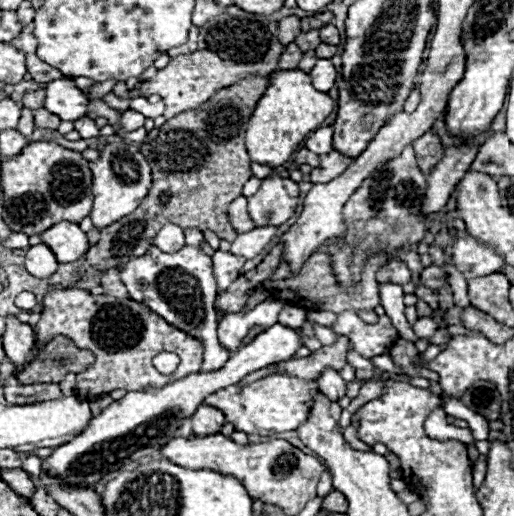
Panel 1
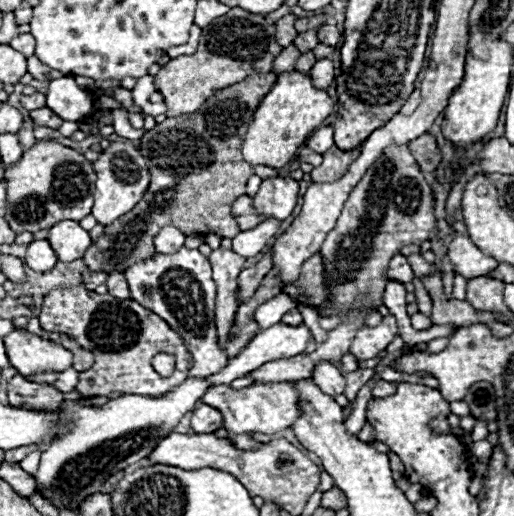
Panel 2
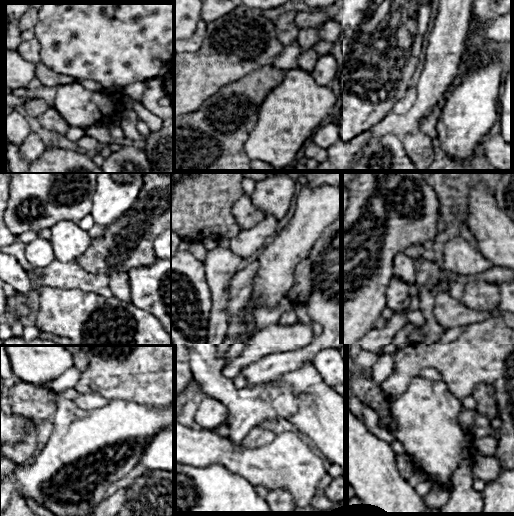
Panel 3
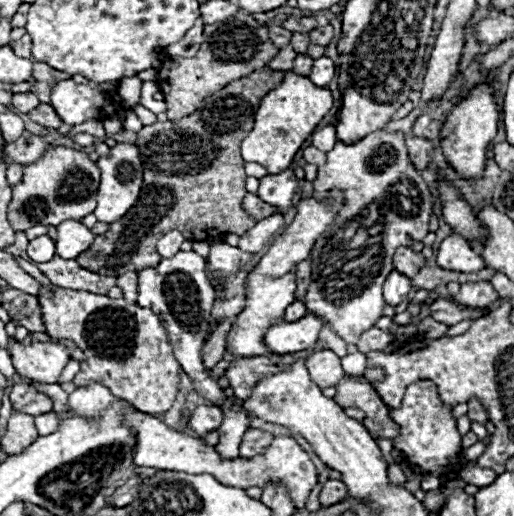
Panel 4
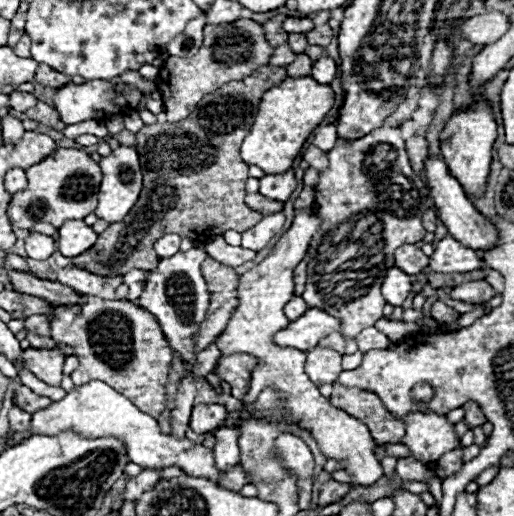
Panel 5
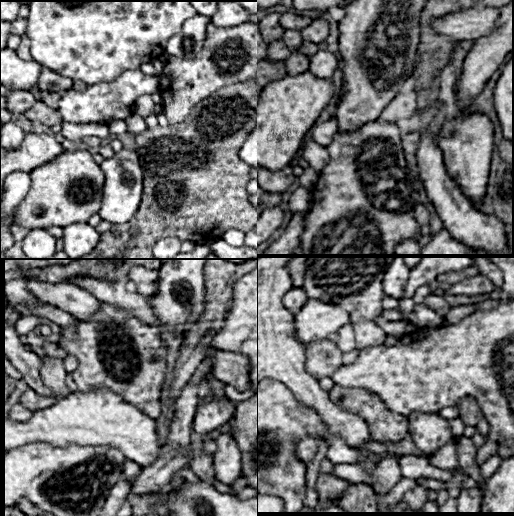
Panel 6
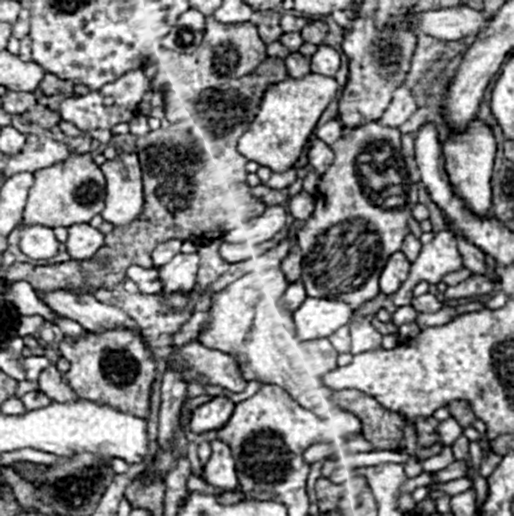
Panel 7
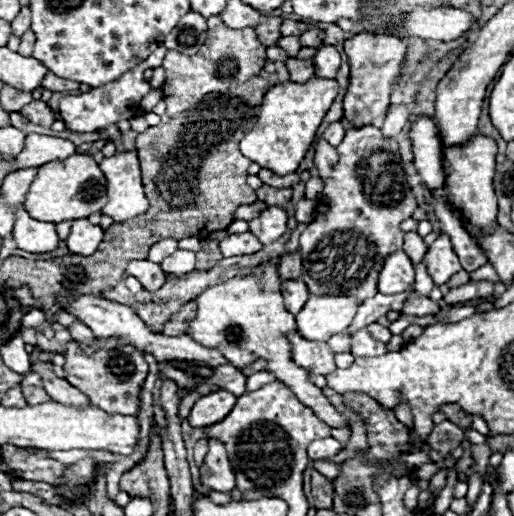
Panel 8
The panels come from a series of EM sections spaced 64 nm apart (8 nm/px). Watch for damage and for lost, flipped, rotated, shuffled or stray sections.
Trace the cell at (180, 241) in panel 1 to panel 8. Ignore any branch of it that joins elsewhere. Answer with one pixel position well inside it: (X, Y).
(159, 252)

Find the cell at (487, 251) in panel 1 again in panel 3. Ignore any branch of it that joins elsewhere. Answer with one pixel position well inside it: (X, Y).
(461, 258)

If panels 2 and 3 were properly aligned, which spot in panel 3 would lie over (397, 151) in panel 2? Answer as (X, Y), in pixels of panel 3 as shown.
(392, 148)

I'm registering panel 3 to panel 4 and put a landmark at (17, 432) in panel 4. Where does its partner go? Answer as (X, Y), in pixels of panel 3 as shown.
(17, 435)

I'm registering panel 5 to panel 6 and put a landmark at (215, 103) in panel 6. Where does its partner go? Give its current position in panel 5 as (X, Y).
(214, 101)

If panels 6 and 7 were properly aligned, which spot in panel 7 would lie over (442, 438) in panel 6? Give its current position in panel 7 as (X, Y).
(440, 439)

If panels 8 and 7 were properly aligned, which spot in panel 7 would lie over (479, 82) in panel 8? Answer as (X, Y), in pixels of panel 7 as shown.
(478, 79)

